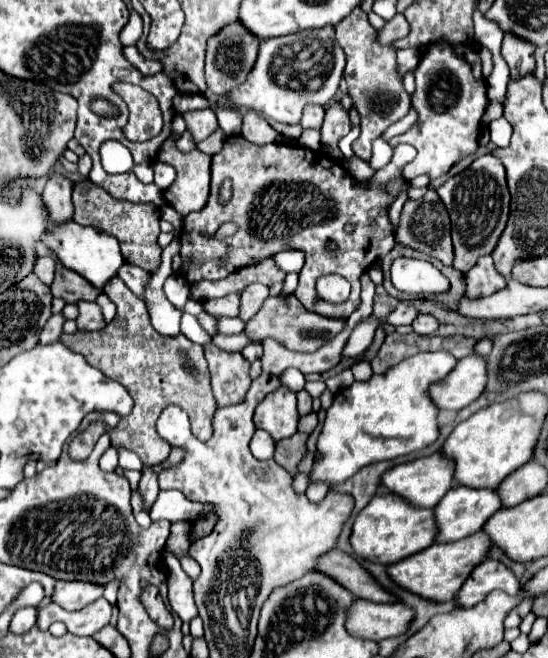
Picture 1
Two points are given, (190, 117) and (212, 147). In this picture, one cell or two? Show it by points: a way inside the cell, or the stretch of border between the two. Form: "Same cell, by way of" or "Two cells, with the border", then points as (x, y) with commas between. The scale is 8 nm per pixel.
Two cells, with the border (197, 143), (202, 142), (203, 140), (205, 140), (205, 138), (208, 138), (211, 134), (213, 134), (213, 132), (216, 132), (217, 129), (220, 127)

